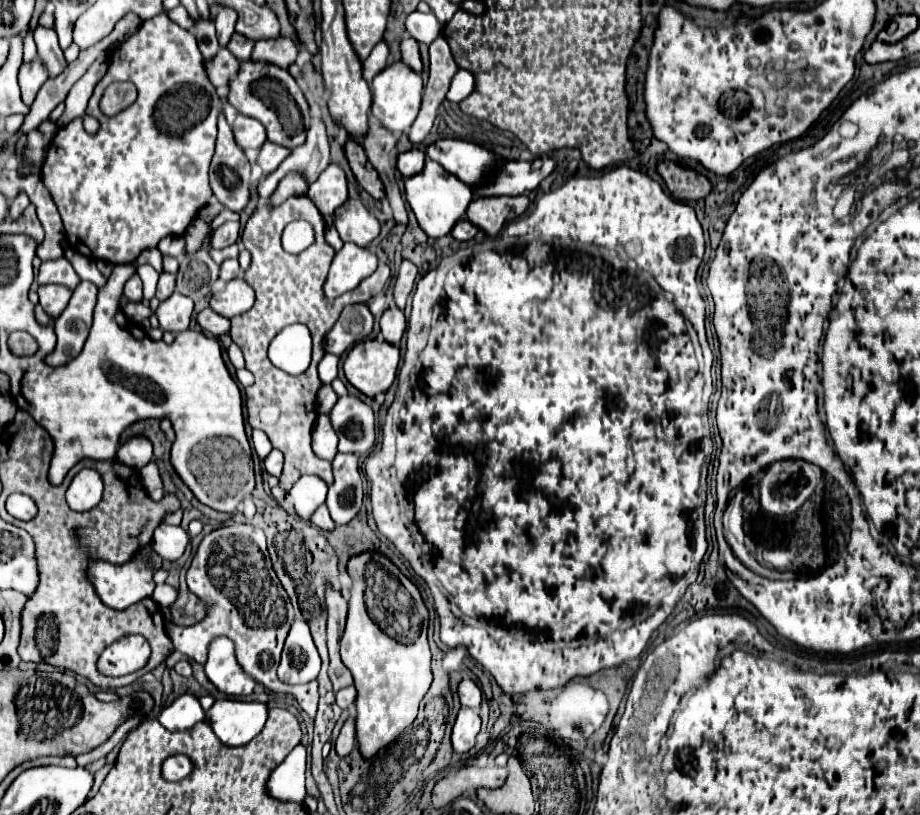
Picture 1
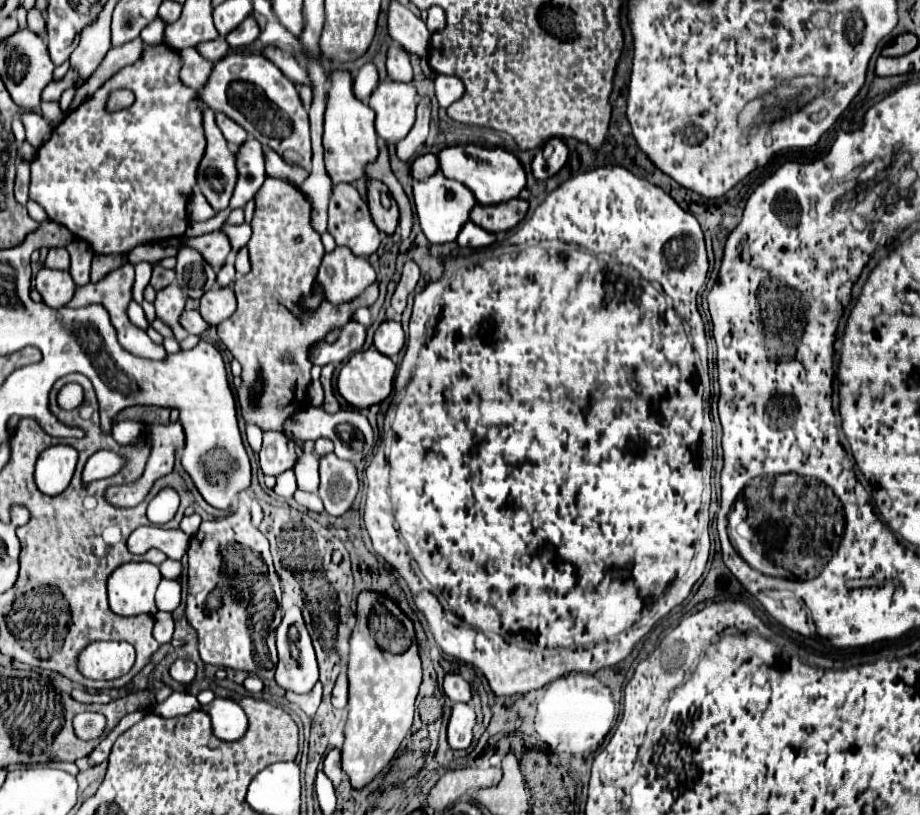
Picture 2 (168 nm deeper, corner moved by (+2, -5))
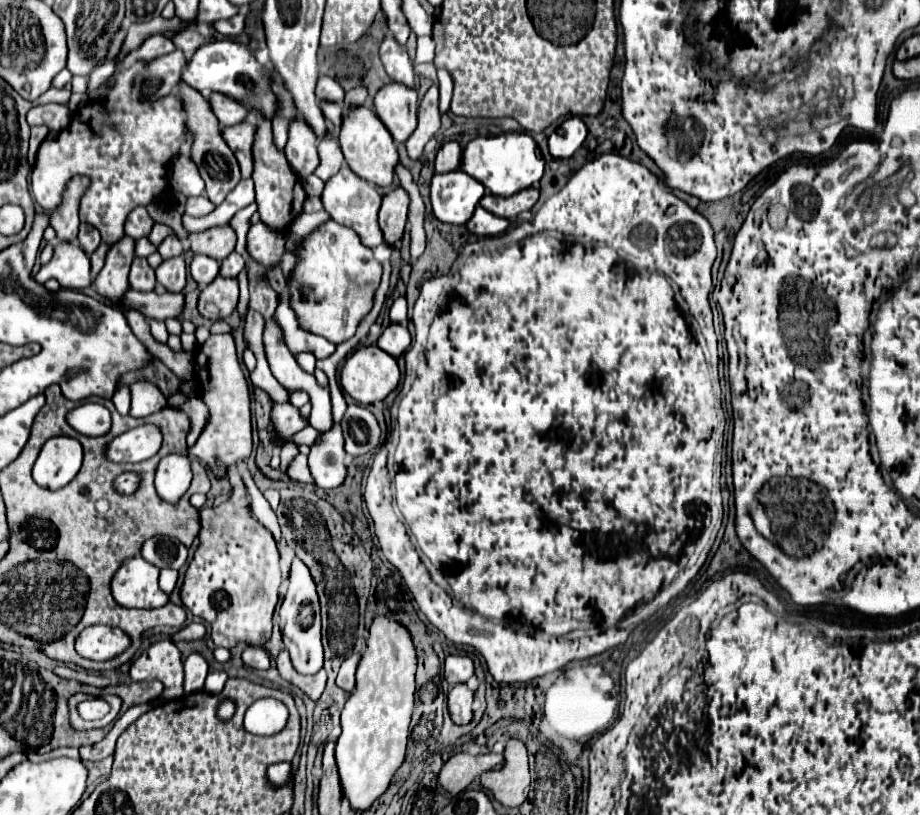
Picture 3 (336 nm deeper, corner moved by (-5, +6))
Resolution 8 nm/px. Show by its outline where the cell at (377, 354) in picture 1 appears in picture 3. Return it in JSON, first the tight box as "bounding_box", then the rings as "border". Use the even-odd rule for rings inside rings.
{"bounding_box":[341,346,399,404],"border":[[[377,346],[355,350],[343,364],[341,384],[359,404],[373,404],[399,384],[399,366],[393,356]]]}

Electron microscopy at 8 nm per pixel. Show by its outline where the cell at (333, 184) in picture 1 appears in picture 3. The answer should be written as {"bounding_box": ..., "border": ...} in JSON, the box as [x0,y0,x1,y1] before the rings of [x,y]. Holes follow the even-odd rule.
{"bounding_box":[339,106,399,188],"border":[[[361,106],[361,108],[347,110],[347,116],[343,118],[343,124],[341,124],[339,144],[341,144],[347,164],[351,166],[351,170],[357,176],[361,176],[363,180],[367,180],[375,186],[383,186],[383,188],[393,182],[395,166],[399,164],[397,146],[389,134],[389,130],[383,126],[383,122],[373,112],[373,108]]]}

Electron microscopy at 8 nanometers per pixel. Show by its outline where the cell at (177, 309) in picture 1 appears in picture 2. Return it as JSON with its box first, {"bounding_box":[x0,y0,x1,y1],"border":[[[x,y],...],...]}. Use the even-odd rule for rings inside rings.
{"bounding_box":[154,283,188,341],"border":[[[176,283],[168,285],[166,289],[158,291],[156,293],[156,301],[154,301],[154,307],[156,307],[156,317],[162,319],[174,333],[174,337],[180,341],[184,339],[188,333],[182,329],[182,325],[178,323],[178,317],[182,315],[184,307],[186,307],[186,297],[182,293],[182,289],[178,289]]]}

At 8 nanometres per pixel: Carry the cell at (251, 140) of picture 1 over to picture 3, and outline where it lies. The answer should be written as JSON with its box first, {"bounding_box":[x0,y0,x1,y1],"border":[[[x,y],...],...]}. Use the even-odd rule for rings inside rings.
{"bounding_box":[207,94,249,126],"border":[[[211,94],[207,100],[221,126],[235,126],[249,114],[241,102],[229,98],[227,94]]]}

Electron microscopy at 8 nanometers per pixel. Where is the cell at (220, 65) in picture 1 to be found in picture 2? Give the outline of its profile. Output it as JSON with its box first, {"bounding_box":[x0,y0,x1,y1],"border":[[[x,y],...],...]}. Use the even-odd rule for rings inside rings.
{"bounding_box":[180,49,214,89],"border":[[[184,49],[180,51],[184,65],[180,71],[182,81],[192,89],[202,89],[202,85],[210,79],[210,69],[214,69],[214,63],[206,61],[196,49]]]}

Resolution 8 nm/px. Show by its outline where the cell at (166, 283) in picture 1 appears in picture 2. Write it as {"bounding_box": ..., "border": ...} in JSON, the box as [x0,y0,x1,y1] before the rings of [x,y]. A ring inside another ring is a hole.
{"bounding_box":[150,265,174,291],"border":[[[156,265],[154,271],[152,271],[152,279],[150,279],[150,285],[154,287],[154,291],[164,289],[164,287],[170,285],[170,283],[174,283],[174,271]]]}

